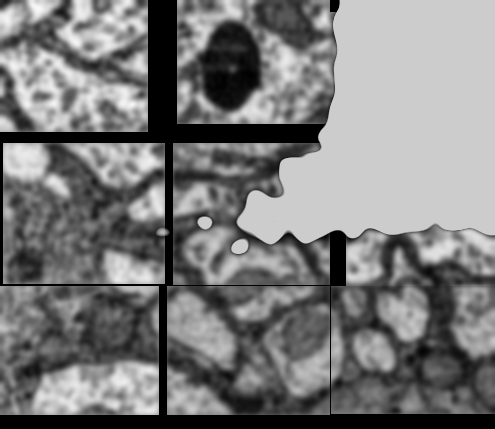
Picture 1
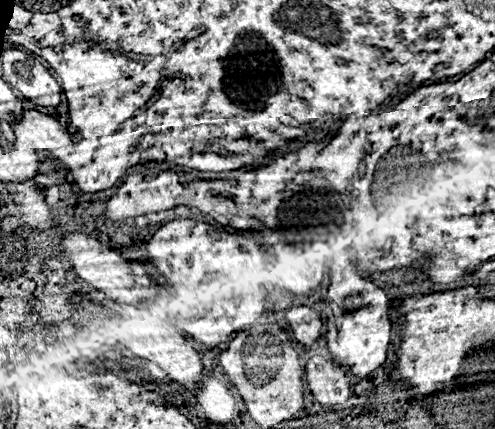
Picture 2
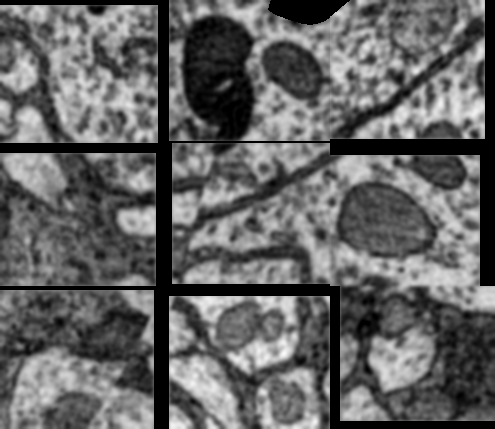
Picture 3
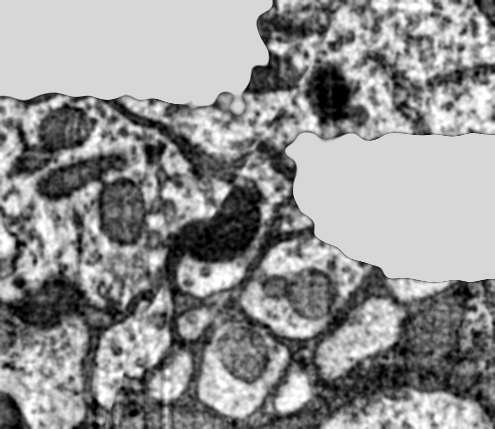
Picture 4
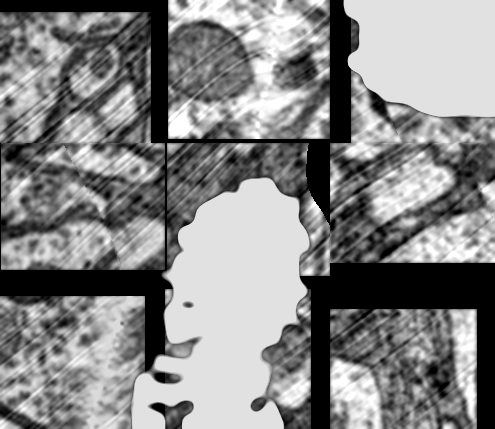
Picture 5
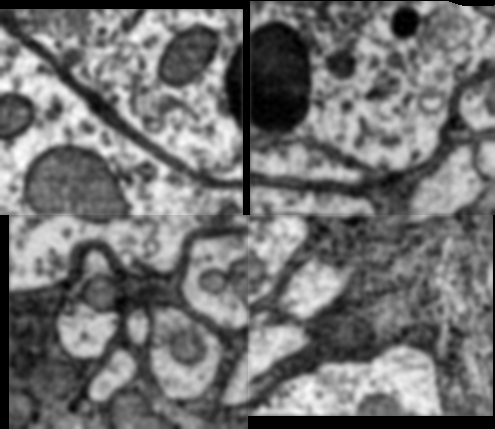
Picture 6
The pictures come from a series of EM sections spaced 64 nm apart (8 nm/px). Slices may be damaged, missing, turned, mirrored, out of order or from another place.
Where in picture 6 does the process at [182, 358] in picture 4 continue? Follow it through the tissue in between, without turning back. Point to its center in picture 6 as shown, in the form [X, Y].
[122, 368]

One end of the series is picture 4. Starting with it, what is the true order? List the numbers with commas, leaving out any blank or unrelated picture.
4, 2, 1, 5, 3, 6

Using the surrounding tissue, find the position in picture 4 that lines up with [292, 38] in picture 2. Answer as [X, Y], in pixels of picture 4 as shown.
[273, 96]

